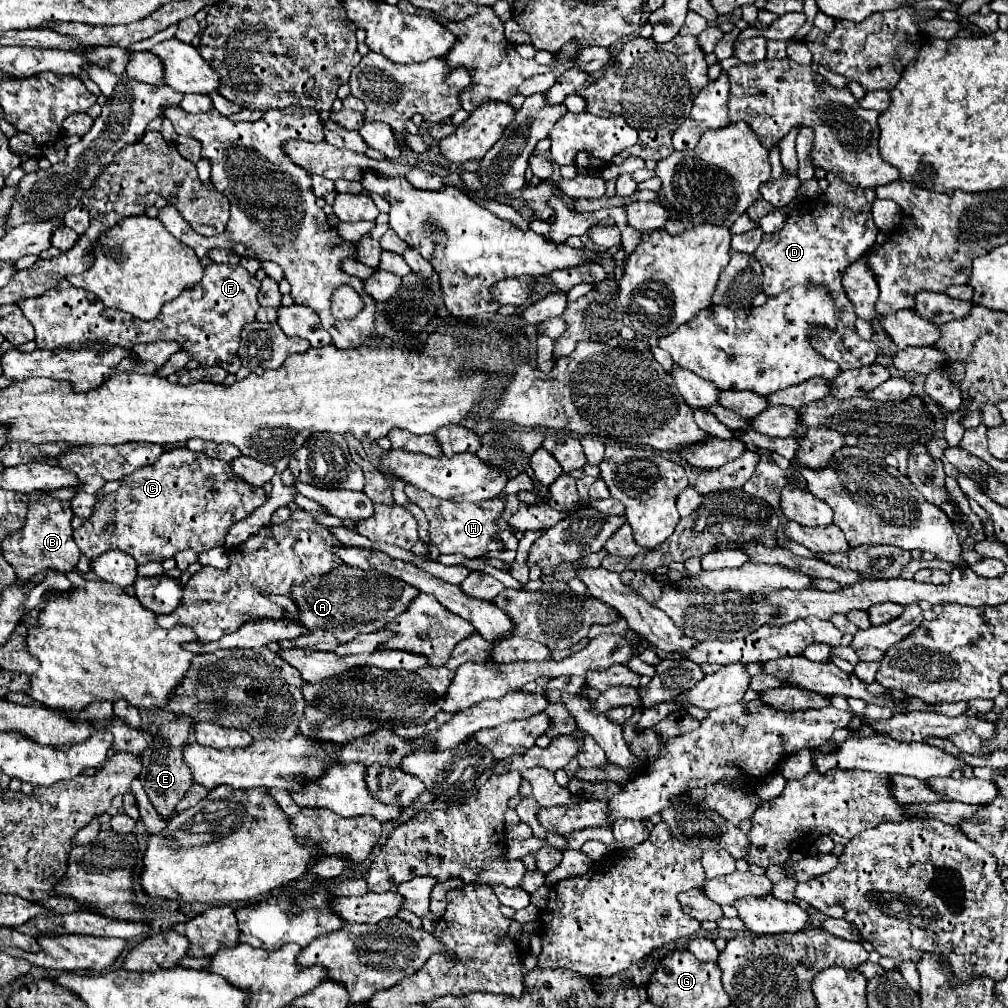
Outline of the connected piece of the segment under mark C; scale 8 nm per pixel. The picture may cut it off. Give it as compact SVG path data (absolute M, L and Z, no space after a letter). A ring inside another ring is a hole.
M173 448L173 450L165 450L155 464L143 466L135 470L133 474L129 474L127 478L123 478L121 488L115 492L115 500L113 500L113 494L99 498L91 518L87 518L85 524L79 526L73 534L75 534L75 542L79 550L87 556L87 560L95 560L107 550L123 550L127 554L133 554L133 558L139 564L163 562L187 548L195 552L205 552L215 546L223 546L229 528L235 522L251 516L253 510L265 504L265 500L267 496L263 488L243 482L231 470L229 462L207 458L205 454L191 452L189 448ZM109 522L115 522L113 534L103 532L105 524Z

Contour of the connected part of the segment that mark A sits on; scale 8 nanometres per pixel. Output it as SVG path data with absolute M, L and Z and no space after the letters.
M341 566L339 570L331 570L331 574L325 574L323 578L307 580L307 586L293 588L293 600L301 610L299 622L307 624L311 634L309 638L279 644L281 648L335 650L339 644L353 640L355 634L383 630L389 620L397 618L407 610L407 606L417 598L417 594L419 590L415 590L413 586L387 574L379 574L377 570Z

